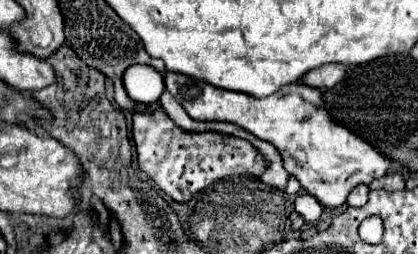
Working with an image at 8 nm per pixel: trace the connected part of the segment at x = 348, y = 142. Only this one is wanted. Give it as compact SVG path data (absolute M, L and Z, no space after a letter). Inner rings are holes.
M165 73L165 89L185 107L191 119L235 123L255 137L269 141L279 151L285 171L327 209L345 205L347 195L357 185L383 177L393 165L367 141L349 133L343 125L337 125L325 113L325 105L321 105L321 91L313 87L291 83L265 99L255 99L245 97L243 93L217 89L183 73Z

